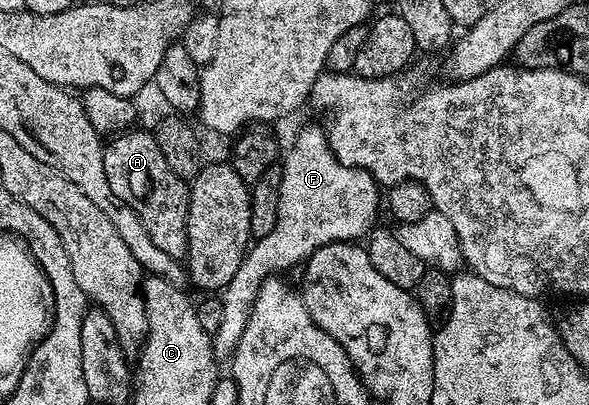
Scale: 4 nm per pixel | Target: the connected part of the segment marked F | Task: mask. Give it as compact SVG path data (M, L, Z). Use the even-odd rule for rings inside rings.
M304 127L296 135L292 148L287 148L282 159L280 173L280 200L278 201L278 225L274 233L266 233L266 237L255 240L249 246L242 265L238 265L238 273L230 277L230 281L222 289L219 296L222 305L222 325L212 336L212 350L216 352L217 360L231 360L236 352L238 341L246 329L246 321L252 312L254 301L267 279L279 276L280 271L287 267L303 264L318 249L331 243L350 243L360 241L367 236L373 227L377 226L376 214L382 211L382 187L368 171L357 167L347 167L334 157L332 148L328 145L325 128Z

